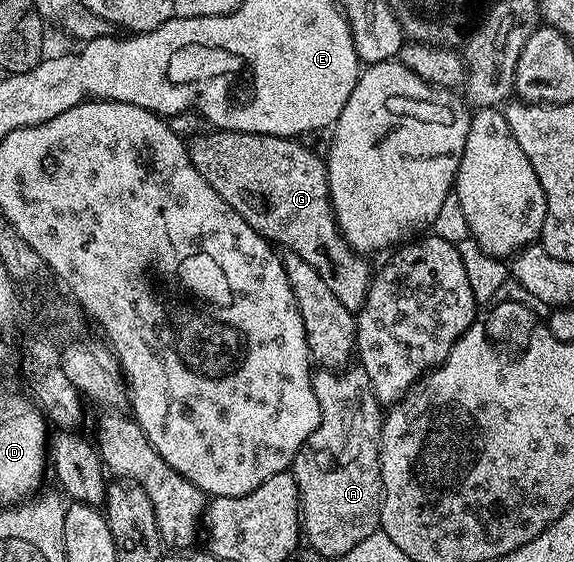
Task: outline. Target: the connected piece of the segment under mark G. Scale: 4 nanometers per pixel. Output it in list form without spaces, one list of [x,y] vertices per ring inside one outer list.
[[[219,130],[209,131],[209,136],[200,136],[196,141],[191,141],[190,151],[192,153],[192,164],[198,170],[198,174],[202,174],[202,178],[206,178],[206,182],[210,182],[210,186],[214,186],[214,190],[218,190],[218,194],[225,200],[235,212],[242,214],[242,218],[246,221],[254,231],[265,240],[273,245],[279,246],[284,252],[293,252],[298,254],[298,258],[302,258],[305,262],[310,262],[310,266],[314,266],[314,270],[318,270],[319,276],[325,280],[326,286],[330,286],[331,292],[338,297],[338,302],[342,302],[342,306],[346,306],[346,310],[350,310],[354,314],[364,307],[364,299],[368,293],[368,285],[372,283],[374,277],[373,269],[368,269],[368,264],[363,255],[354,251],[349,244],[344,241],[344,235],[340,232],[340,227],[336,225],[336,215],[332,213],[332,203],[330,202],[330,194],[328,193],[328,166],[323,159],[320,160],[311,152],[310,149],[296,138],[287,136],[262,136],[254,134],[246,134],[245,132],[222,132]]]

